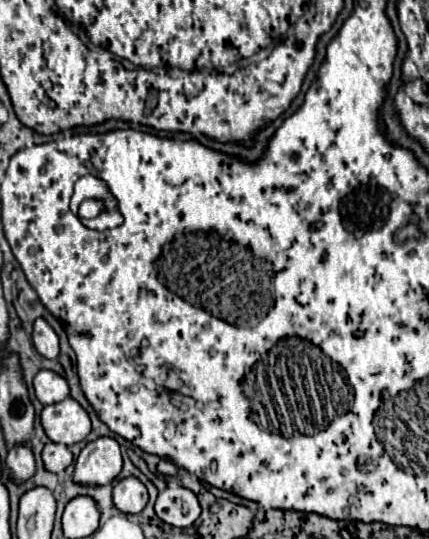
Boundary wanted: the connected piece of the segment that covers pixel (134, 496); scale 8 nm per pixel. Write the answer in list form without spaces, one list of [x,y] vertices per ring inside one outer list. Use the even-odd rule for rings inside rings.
[[[138,477],[120,479],[114,485],[114,505],[122,513],[140,513],[148,503],[146,485]]]

